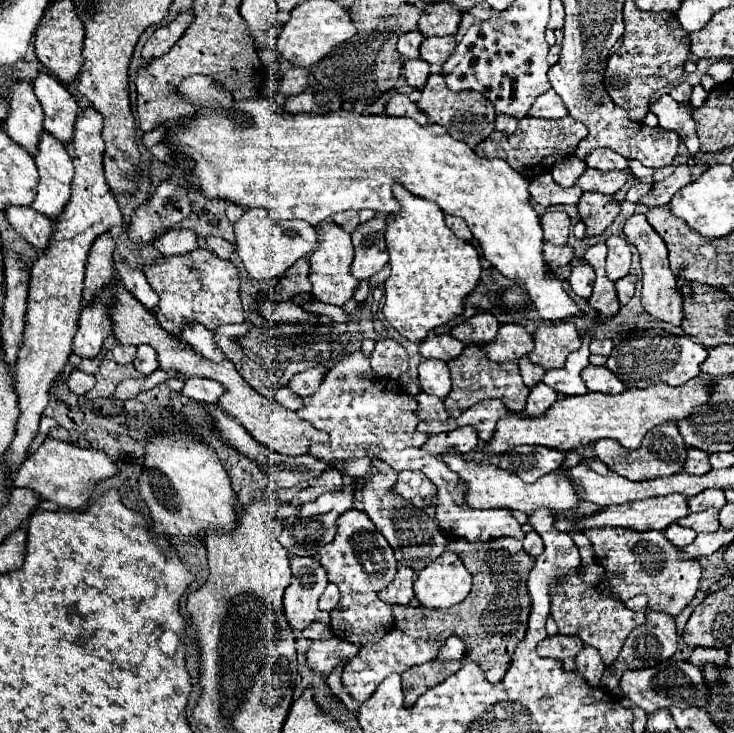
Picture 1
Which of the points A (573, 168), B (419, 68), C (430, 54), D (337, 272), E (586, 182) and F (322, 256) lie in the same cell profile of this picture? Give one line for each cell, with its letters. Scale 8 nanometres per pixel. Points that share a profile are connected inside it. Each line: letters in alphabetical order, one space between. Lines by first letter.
A
B
C
D F
E

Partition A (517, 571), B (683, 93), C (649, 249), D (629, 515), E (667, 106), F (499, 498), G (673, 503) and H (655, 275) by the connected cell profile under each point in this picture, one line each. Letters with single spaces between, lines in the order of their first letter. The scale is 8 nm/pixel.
A
B
C H
D G
E
F

